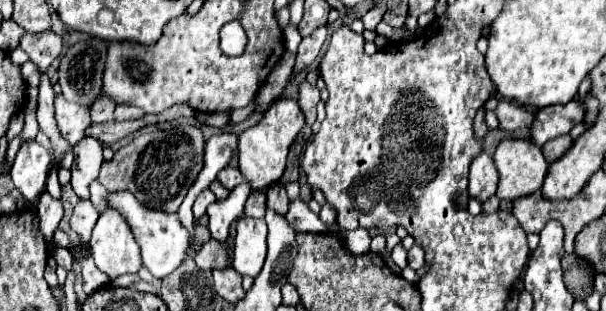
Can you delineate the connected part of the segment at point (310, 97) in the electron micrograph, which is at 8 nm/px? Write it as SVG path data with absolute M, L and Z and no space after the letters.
M302 81L298 85L298 105L306 117L306 123L312 125L316 121L316 103L320 101L320 91L316 85L310 85L308 81Z

